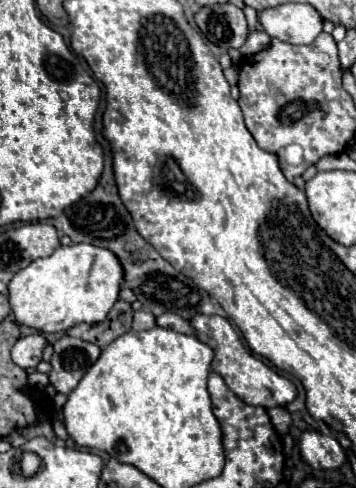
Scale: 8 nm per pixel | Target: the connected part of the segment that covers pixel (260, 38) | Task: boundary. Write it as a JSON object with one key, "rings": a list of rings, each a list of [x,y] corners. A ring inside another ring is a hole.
{"rings":[[[256,30],[256,32],[250,32],[244,46],[240,48],[240,54],[242,56],[252,56],[264,48],[270,46],[270,36],[264,32],[264,30]]]}

